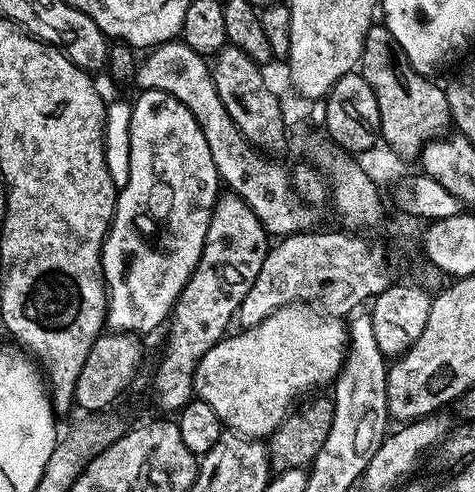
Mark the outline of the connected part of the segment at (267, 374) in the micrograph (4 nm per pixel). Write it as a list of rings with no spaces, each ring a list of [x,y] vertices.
[[[300,303],[277,308],[255,326],[226,335],[203,354],[195,370],[193,391],[196,399],[207,402],[219,414],[230,433],[248,438],[272,436],[302,397],[324,389],[321,388],[324,384],[332,385],[341,374],[347,349],[346,333],[305,328],[309,324],[305,308],[308,307]]]

